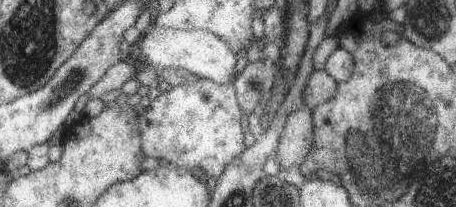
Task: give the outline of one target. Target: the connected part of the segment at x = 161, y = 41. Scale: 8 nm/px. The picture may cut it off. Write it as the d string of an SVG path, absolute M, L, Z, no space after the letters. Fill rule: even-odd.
M150 22L146 32L142 34L140 40L140 62L158 70L186 70L194 74L196 78L206 78L216 84L230 84L234 76L234 66L236 66L236 54L224 42L222 38L214 36L212 32L206 30L174 30L174 28L158 28Z

